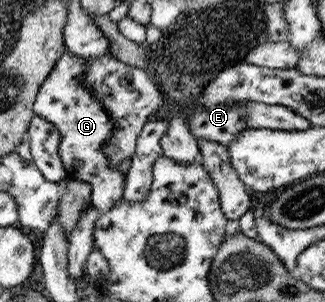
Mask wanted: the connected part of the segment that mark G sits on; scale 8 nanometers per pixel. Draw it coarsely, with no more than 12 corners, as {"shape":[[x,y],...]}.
{"shape":[[66,49],[37,92],[34,112],[61,131],[68,176],[91,205],[124,198],[128,165],[109,164],[109,113]]}

